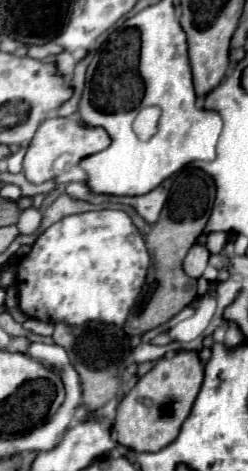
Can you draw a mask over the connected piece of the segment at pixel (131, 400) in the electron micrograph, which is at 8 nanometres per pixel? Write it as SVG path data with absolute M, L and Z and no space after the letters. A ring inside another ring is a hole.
M175 352L157 360L157 364L139 378L133 390L121 398L113 424L115 440L135 452L157 452L171 444L191 412L201 382L203 364L197 352Z

